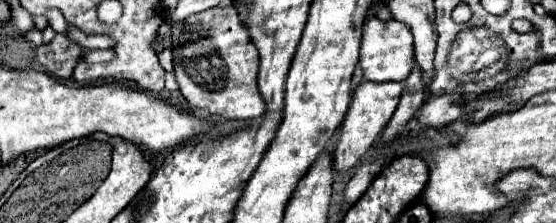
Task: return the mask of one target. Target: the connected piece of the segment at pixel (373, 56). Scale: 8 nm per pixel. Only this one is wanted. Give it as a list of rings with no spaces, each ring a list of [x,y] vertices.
[[[369,17],[363,27],[363,45],[361,45],[361,67],[367,81],[387,83],[387,81],[405,81],[413,71],[413,35],[407,25],[399,21],[381,21],[377,17]]]

